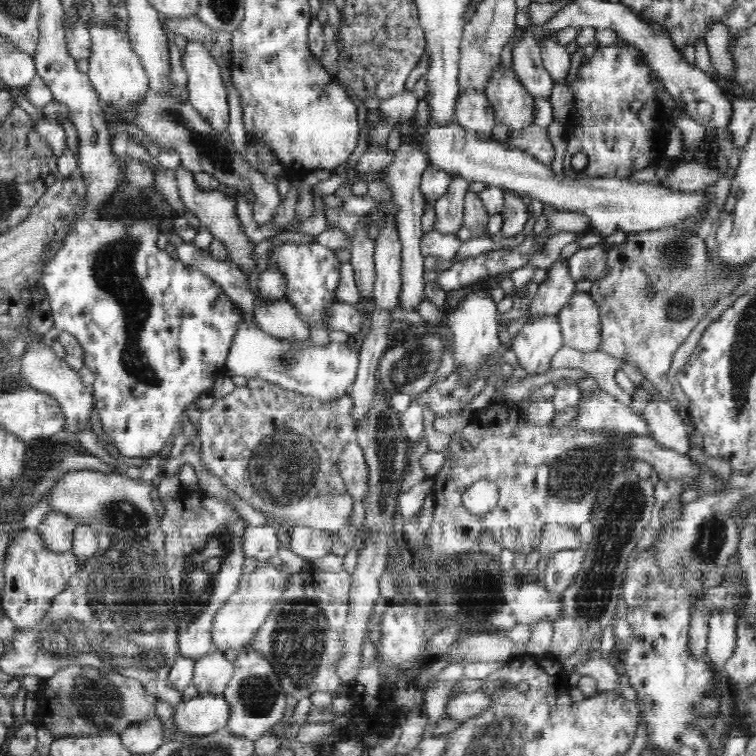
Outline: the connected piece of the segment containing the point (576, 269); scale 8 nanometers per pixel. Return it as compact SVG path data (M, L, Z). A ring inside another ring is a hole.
M604 245L579 249L570 259L568 268L575 283L594 281L607 268L607 250Z

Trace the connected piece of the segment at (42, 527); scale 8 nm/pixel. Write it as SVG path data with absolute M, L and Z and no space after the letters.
M52 511L45 516L36 529L38 529L42 543L50 551L65 553L72 550L73 532L76 527L74 519L64 515L64 513Z

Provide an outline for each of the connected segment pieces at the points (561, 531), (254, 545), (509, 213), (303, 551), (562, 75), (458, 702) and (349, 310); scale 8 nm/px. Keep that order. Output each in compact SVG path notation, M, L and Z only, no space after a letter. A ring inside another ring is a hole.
M550 523L544 528L539 552L546 560L550 560L552 554L558 550L574 550L578 547L582 547L579 530L568 525Z
M247 526L244 532L244 553L254 557L259 563L276 557L281 533L275 526Z
M503 189L505 194L503 208L501 209L503 226L502 232L506 238L511 238L530 227L528 208L522 196Z
M293 526L293 529L286 533L289 533L291 550L308 561L324 558L332 552L332 543L335 539L328 531L308 526Z
M552 33L542 38L539 47L544 67L554 82L564 85L568 70L570 70L570 54L566 51L566 45L558 43L556 33Z
M480 691L454 694L447 704L444 718L468 721L470 718L482 715L491 706L491 700Z
M336 301L329 306L329 314L331 316L325 322L325 326L329 331L343 330L351 335L360 330L368 332L371 327L370 315L356 310L354 305L342 304Z

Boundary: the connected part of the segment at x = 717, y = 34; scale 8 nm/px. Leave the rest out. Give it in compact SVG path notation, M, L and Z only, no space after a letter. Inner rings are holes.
M721 22L708 24L708 30L704 34L704 39L709 50L711 66L715 68L719 78L730 78L734 74L734 61L730 60L730 39L728 27Z

